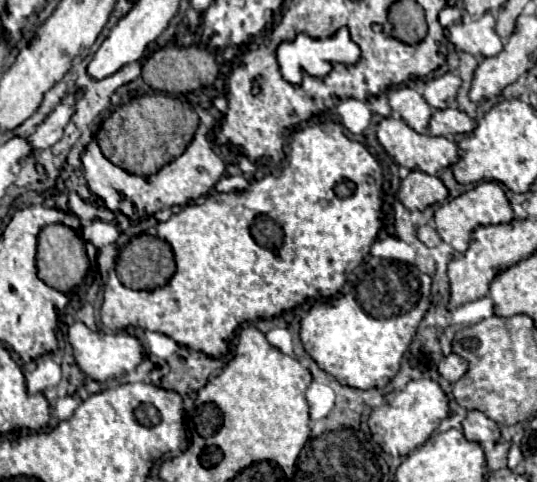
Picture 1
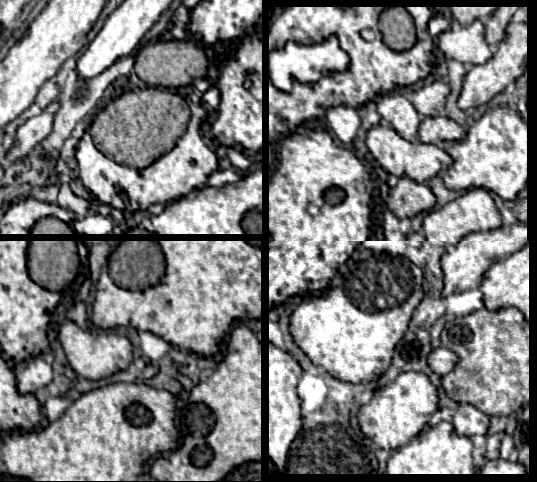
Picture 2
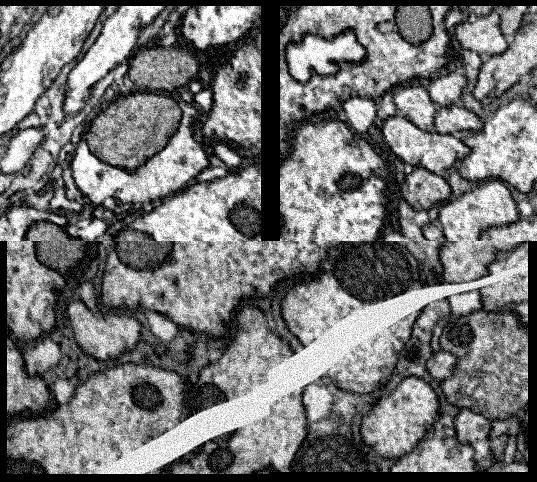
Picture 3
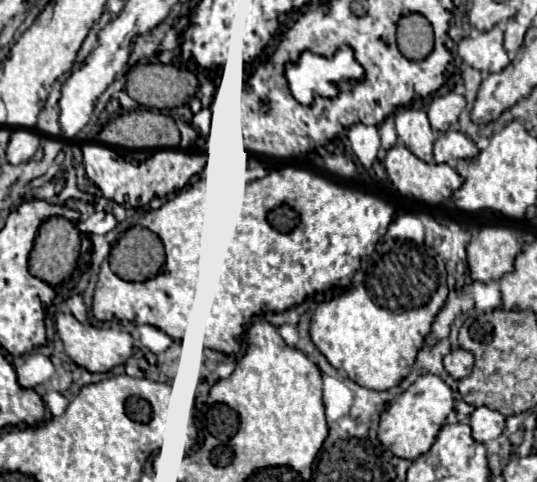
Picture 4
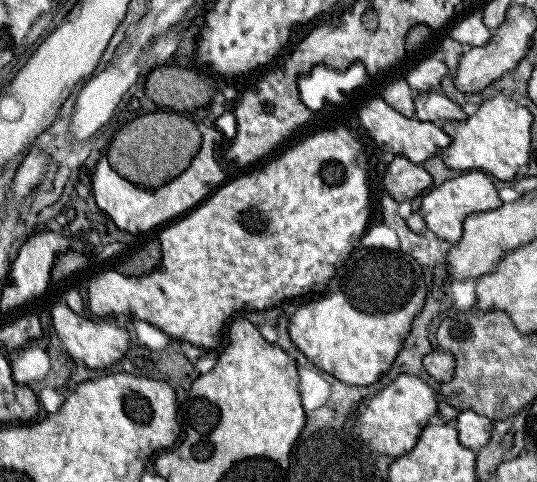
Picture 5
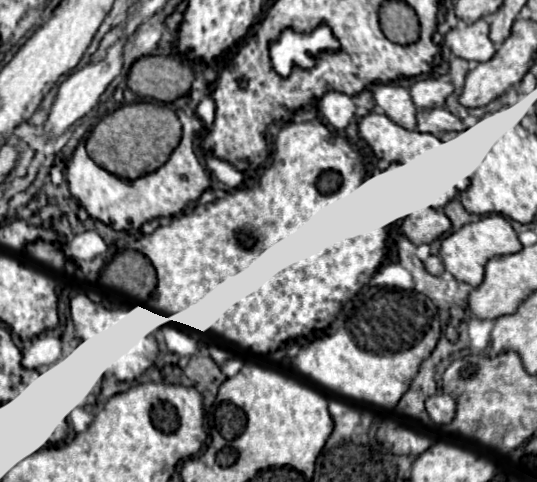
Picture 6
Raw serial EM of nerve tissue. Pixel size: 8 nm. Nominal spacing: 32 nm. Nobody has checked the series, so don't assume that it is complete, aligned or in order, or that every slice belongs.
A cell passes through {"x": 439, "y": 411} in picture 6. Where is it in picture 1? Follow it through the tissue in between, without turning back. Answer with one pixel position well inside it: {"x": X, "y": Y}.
{"x": 453, "y": 367}

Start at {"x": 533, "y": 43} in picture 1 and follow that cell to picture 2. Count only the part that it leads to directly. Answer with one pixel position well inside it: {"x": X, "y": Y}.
{"x": 484, "y": 82}

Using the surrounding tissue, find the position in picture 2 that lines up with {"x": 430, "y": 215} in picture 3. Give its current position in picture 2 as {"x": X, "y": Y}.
{"x": 413, "y": 225}

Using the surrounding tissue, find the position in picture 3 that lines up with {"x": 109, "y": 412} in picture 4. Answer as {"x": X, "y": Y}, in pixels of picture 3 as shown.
{"x": 115, "y": 401}

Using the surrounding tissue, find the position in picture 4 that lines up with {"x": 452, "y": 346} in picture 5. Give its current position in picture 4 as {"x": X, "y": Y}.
{"x": 472, "y": 346}

